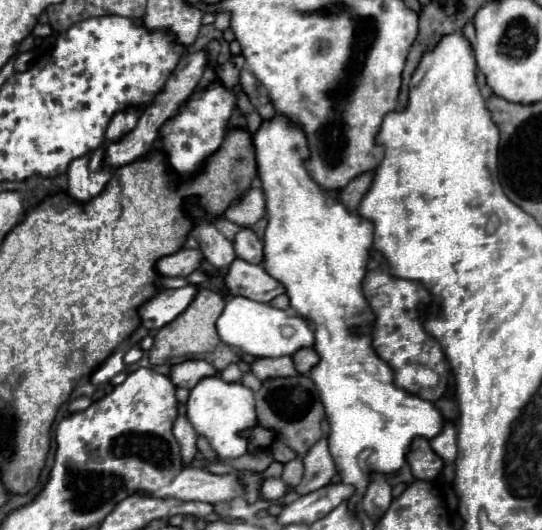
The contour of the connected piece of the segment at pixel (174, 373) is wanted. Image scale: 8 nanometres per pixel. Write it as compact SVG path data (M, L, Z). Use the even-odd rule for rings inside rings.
M188 360L170 368L172 384L186 390L194 388L196 382L206 376L216 376L216 370L210 362L204 362L204 360Z

